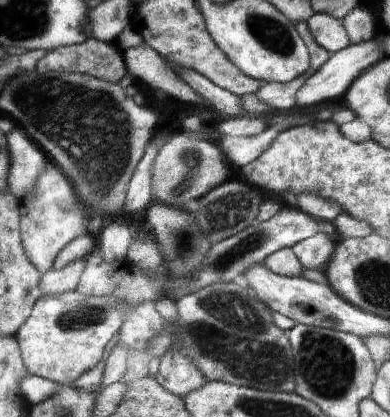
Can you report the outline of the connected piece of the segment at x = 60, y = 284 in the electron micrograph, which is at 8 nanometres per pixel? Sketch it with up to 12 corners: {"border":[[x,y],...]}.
{"border":[[86,259],[41,275],[42,294],[75,290]]}

